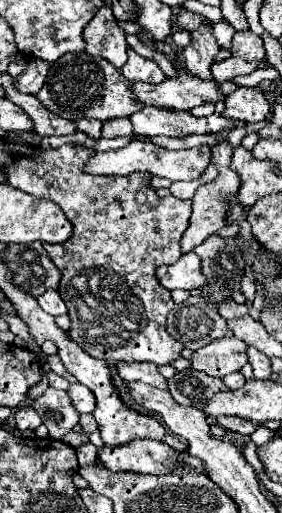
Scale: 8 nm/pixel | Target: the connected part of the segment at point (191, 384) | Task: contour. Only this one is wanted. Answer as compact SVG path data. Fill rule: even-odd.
M179 371L175 377L167 381L167 389L171 391L173 399L179 401L181 405L191 405L201 409L205 401L209 401L215 393L227 391L227 385L223 379L209 377L201 371Z

